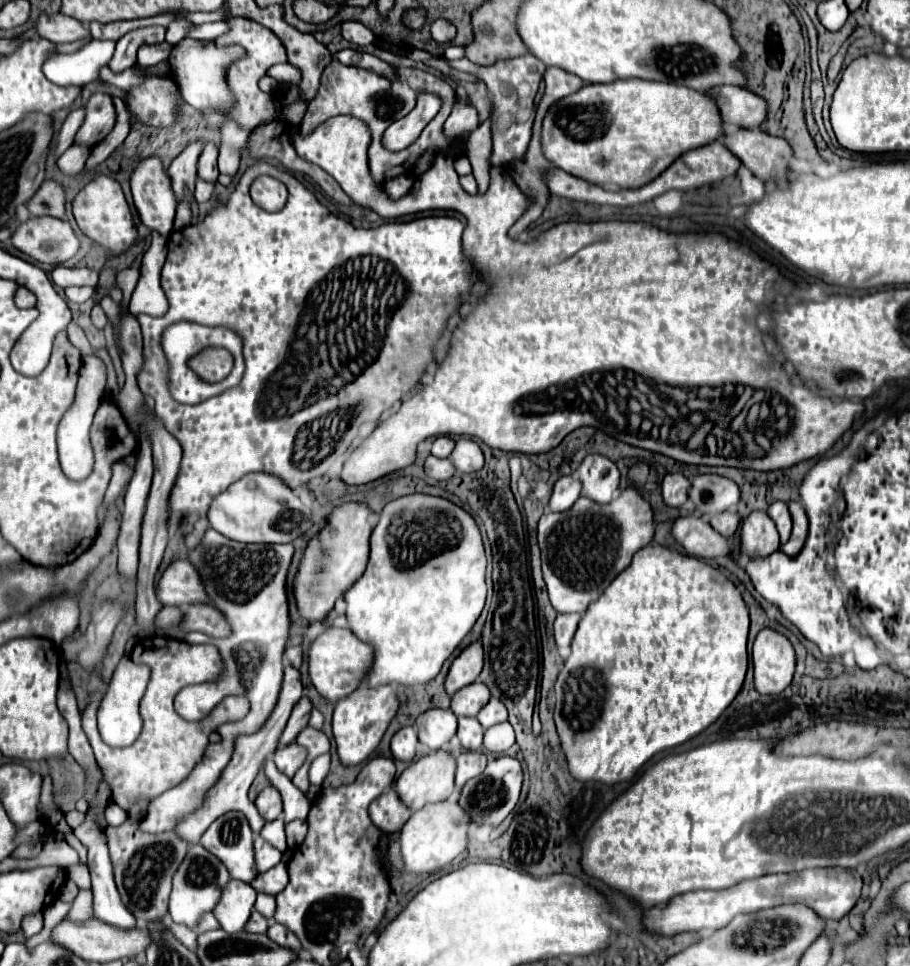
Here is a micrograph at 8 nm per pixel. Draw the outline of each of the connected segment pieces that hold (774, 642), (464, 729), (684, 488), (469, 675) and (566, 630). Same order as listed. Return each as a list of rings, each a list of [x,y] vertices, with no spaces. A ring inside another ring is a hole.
[[[765,627],[759,631],[753,643],[755,665],[755,689],[763,695],[773,695],[789,687],[795,673],[795,649],[791,641]]]
[[[459,717],[457,737],[461,739],[461,745],[465,749],[479,751],[483,743],[483,727],[475,717]]]
[[[667,473],[663,479],[663,499],[671,507],[681,507],[687,501],[691,481],[681,473]]]
[[[473,641],[451,663],[451,669],[449,669],[449,675],[445,681],[447,693],[453,695],[461,687],[473,683],[479,677],[481,669],[483,669],[483,645],[481,645],[481,641]]]
[[[559,613],[555,619],[555,641],[563,659],[567,659],[569,655],[569,645],[577,631],[579,619],[581,619],[579,613]]]

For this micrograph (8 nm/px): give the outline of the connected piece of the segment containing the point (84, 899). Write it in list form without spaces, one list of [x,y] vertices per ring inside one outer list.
[[[79,891],[79,895],[73,901],[65,919],[69,919],[69,921],[93,919],[93,895],[91,895],[91,891]]]

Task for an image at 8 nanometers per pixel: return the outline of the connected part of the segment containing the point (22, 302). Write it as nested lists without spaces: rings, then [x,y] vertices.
[[[17,287],[17,291],[15,291],[15,303],[21,309],[33,307],[35,305],[35,295],[29,289],[25,289],[25,287]]]

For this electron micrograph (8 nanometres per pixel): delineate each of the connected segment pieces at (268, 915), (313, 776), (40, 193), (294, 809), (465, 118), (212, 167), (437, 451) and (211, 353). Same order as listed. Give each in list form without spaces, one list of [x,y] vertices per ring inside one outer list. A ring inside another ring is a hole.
[[[257,893],[255,909],[257,909],[265,919],[273,919],[273,913],[275,913],[275,897],[273,895],[267,895],[267,893]]]
[[[329,753],[317,757],[310,765],[309,768],[309,781],[311,785],[321,787],[323,779],[327,777],[330,769],[331,756]]]
[[[45,179],[27,203],[31,215],[53,215],[65,219],[65,189],[53,179]]]
[[[271,755],[267,757],[263,769],[265,769],[265,775],[269,777],[271,785],[277,787],[281,797],[283,797],[283,819],[285,819],[285,823],[289,823],[291,819],[305,819],[309,809],[311,809],[311,801],[291,783],[291,779],[287,779],[283,773],[277,771]]]
[[[459,99],[455,101],[455,107],[451,111],[451,129],[457,131],[473,131],[479,125],[477,121],[477,109],[463,105]]]
[[[209,141],[205,145],[205,151],[199,157],[199,177],[201,179],[209,179],[209,181],[217,181],[219,177],[219,169],[217,169],[217,145],[213,141]]]
[[[437,437],[433,441],[431,455],[435,455],[435,457],[449,457],[451,451],[453,451],[453,447],[455,447],[455,441],[453,439],[449,439],[449,437]]]
[[[205,349],[189,361],[189,367],[195,369],[205,381],[217,383],[225,379],[233,367],[233,357],[225,349]]]

